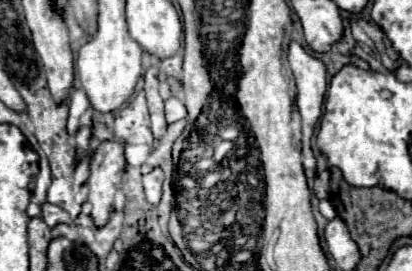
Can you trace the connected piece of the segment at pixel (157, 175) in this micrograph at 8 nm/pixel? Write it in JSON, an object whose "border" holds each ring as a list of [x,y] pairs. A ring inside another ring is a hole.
{"border":[[[155,167],[151,173],[143,175],[143,185],[145,185],[145,195],[147,201],[157,205],[161,199],[161,185],[163,185],[163,169]]]}

